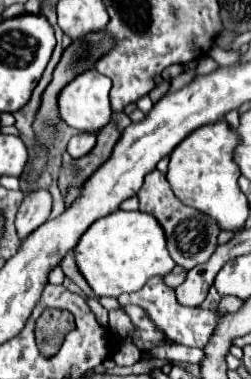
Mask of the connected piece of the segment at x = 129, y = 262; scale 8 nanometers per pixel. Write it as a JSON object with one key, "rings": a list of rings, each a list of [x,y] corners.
{"rings":[[[113,211],[107,217],[97,219],[79,239],[79,243],[73,249],[75,263],[79,273],[85,277],[87,285],[97,297],[119,297],[121,293],[133,293],[139,291],[151,277],[155,275],[167,275],[175,267],[175,261],[171,259],[165,243],[165,233],[161,225],[155,221],[153,215],[141,213],[141,211]]]}

